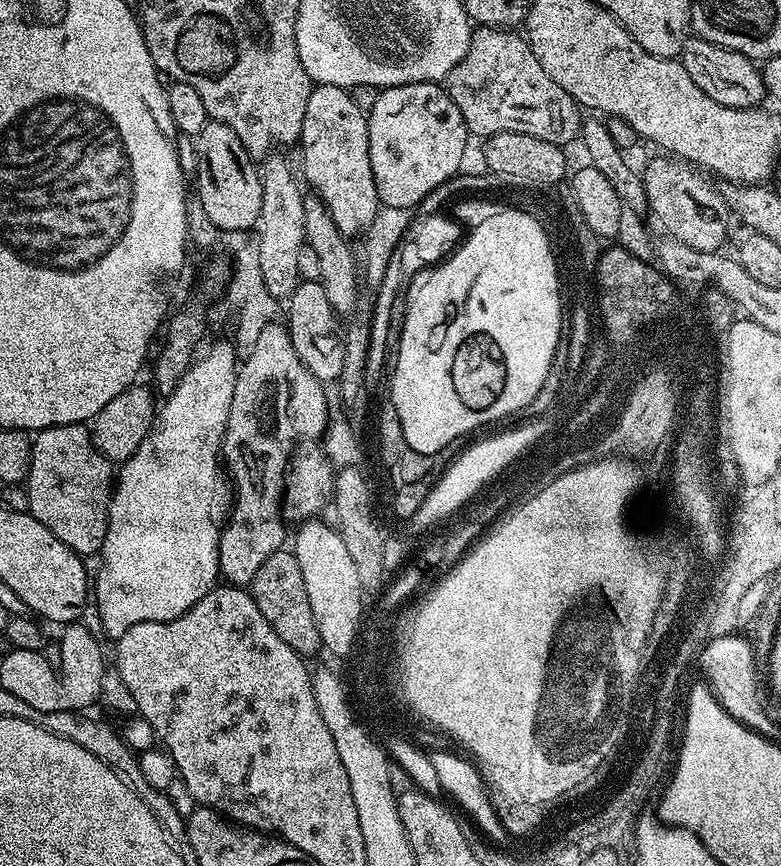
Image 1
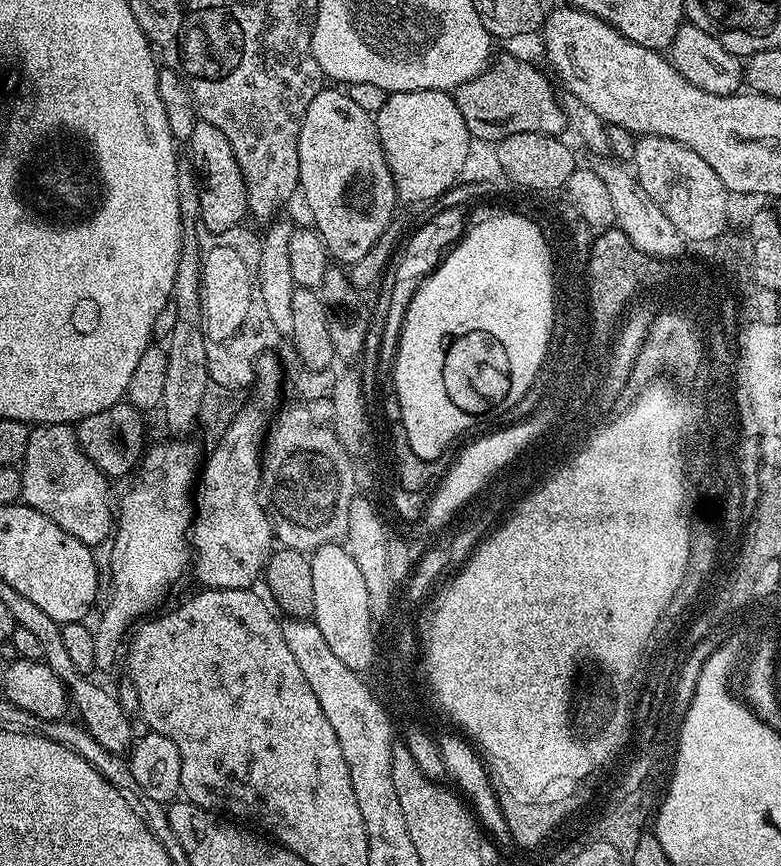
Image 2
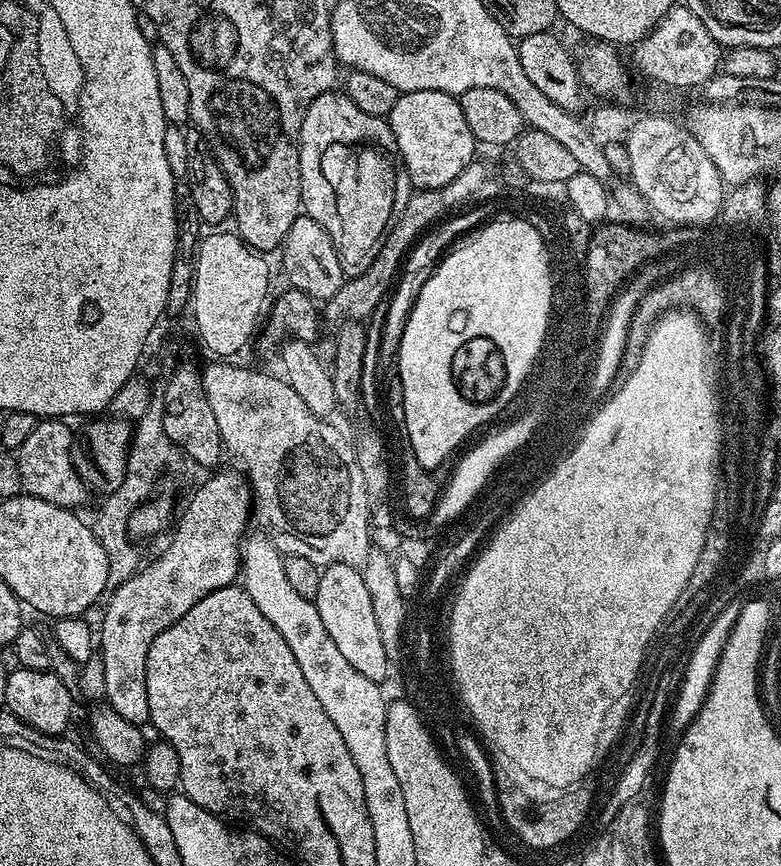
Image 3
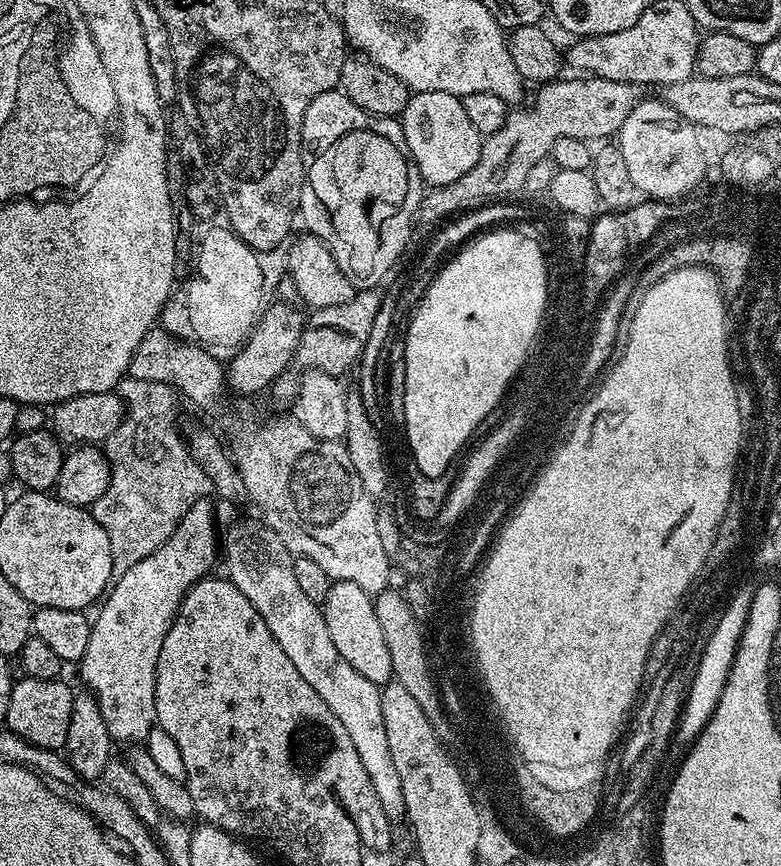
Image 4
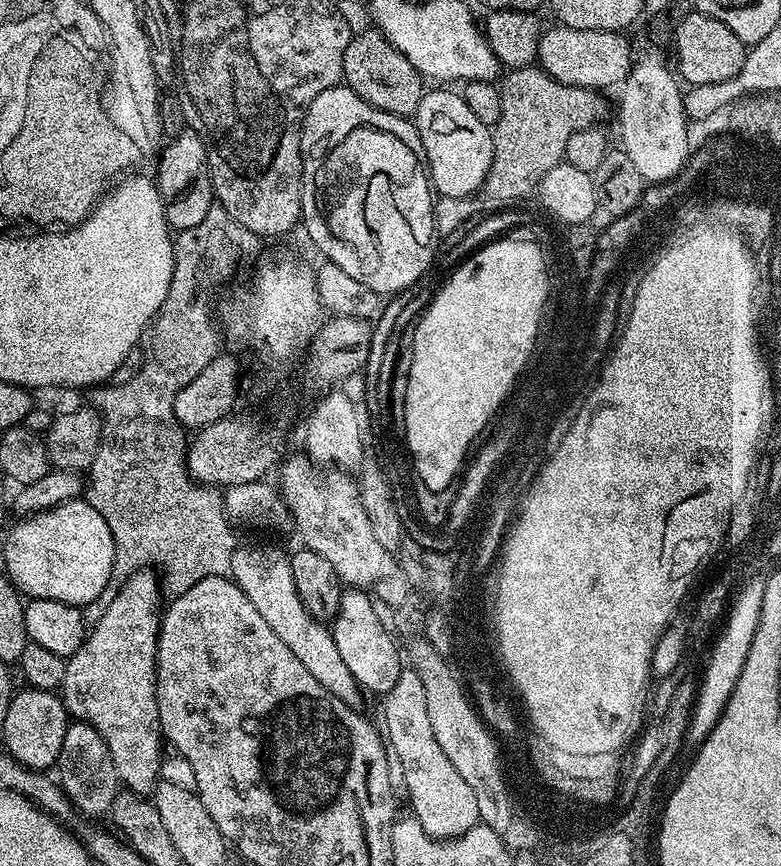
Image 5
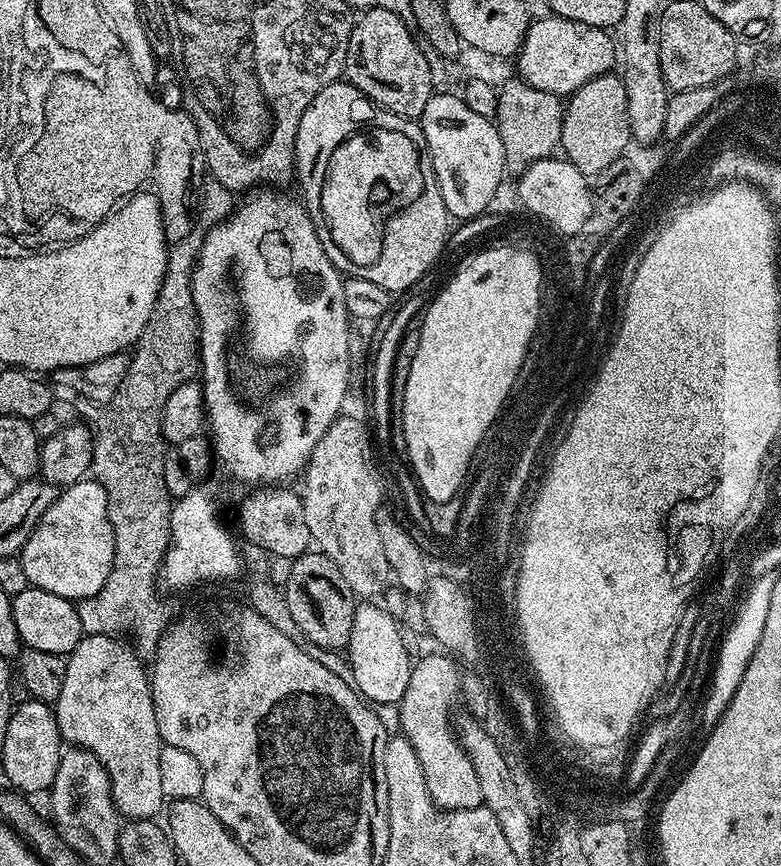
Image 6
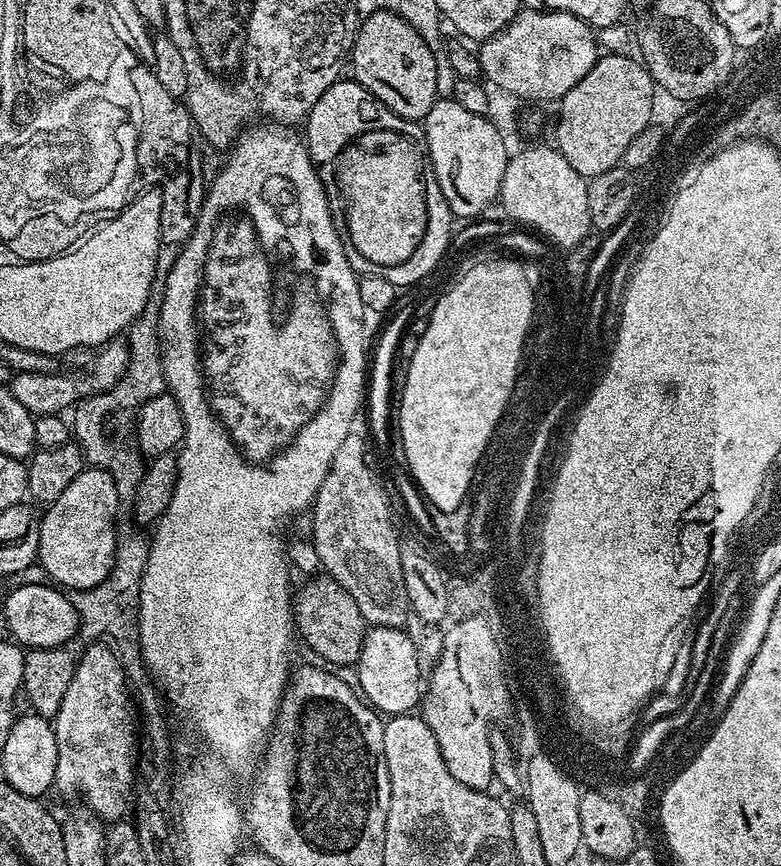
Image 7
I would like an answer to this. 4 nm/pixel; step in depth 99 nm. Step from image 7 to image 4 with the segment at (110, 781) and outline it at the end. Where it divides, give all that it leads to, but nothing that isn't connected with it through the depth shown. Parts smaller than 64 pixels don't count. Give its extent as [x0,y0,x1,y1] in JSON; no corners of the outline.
[78,498,218,746]

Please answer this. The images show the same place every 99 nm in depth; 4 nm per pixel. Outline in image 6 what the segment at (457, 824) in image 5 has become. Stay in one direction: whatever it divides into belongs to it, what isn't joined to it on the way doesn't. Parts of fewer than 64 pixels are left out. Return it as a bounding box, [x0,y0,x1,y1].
[398,660,484,812]

